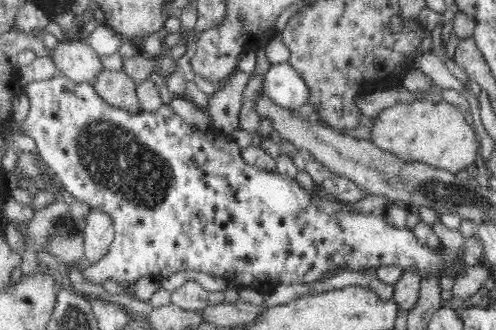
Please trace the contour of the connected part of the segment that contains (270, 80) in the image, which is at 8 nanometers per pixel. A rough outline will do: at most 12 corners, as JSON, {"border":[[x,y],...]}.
{"border":[[290,62],[270,64],[264,94],[298,113],[308,103],[304,79]]}

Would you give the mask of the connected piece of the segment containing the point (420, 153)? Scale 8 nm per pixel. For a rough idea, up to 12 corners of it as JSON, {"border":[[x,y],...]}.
{"border":[[420,98],[374,118],[369,140],[400,160],[473,169],[460,108]]}

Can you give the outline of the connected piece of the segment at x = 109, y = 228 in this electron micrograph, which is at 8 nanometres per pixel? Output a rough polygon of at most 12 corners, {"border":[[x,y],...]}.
{"border":[[90,208],[83,219],[85,264],[100,260],[114,241],[112,219]]}

